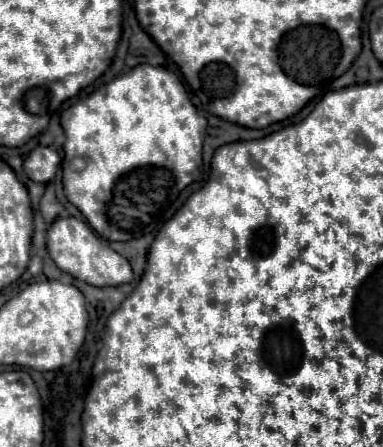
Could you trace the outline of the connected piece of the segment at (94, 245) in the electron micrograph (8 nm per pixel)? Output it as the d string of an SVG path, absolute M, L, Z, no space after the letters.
M73 216L57 218L51 224L47 232L47 252L63 272L69 272L73 278L91 286L119 286L133 280L131 264L121 254L111 250L107 242L99 240L83 220Z

